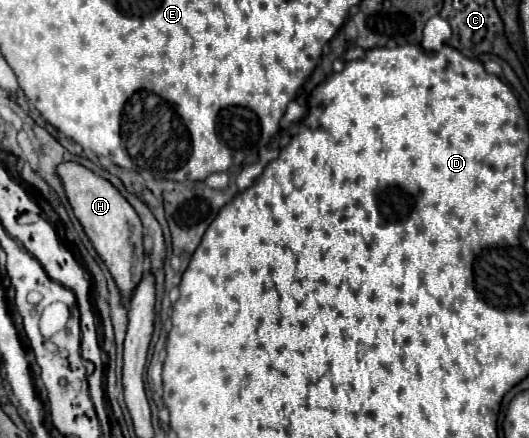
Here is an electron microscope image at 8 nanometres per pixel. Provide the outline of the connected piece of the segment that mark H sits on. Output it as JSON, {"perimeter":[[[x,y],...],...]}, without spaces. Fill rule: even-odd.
{"perimeter":[[[76,162],[60,164],[58,176],[64,182],[66,196],[68,196],[68,202],[72,206],[76,218],[84,226],[84,232],[90,238],[92,246],[96,248],[98,256],[108,266],[116,286],[120,288],[122,302],[128,304],[130,298],[134,296],[136,286],[140,284],[144,268],[146,268],[144,228],[142,228],[142,222],[140,222],[138,214],[134,212],[134,208],[122,198],[122,194],[108,180],[92,174],[92,170],[84,168]],[[134,236],[136,236],[136,244],[134,244]],[[134,248],[136,248],[136,256],[134,256]]]}

